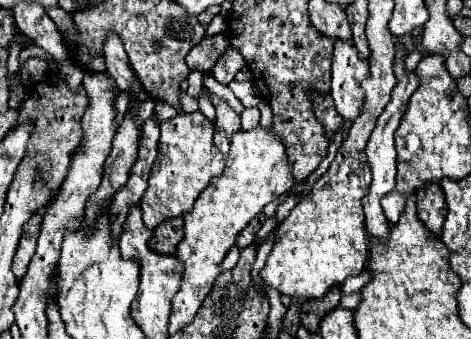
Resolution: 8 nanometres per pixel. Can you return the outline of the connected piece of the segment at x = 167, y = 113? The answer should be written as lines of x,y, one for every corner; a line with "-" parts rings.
156,102
156,120
158,122
164,122
164,120
170,120
174,118
178,112
172,108
172,106
166,106
166,102

